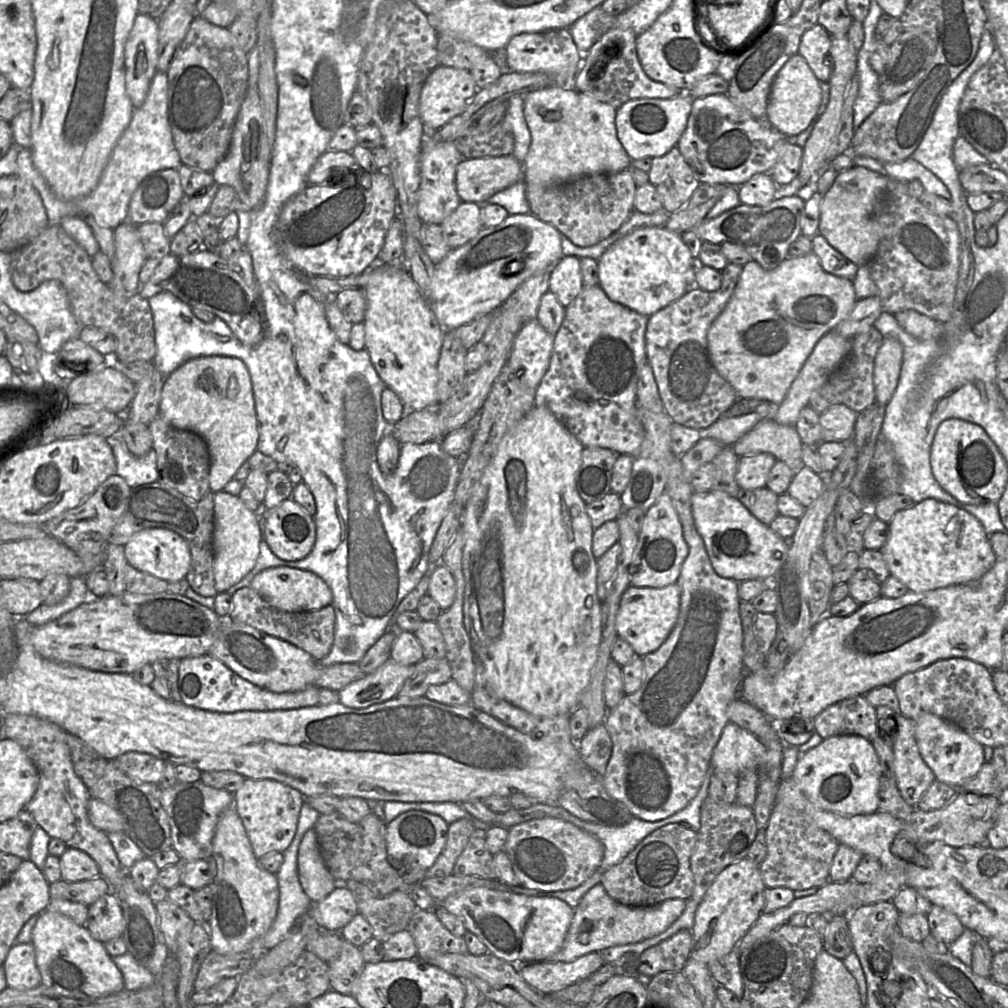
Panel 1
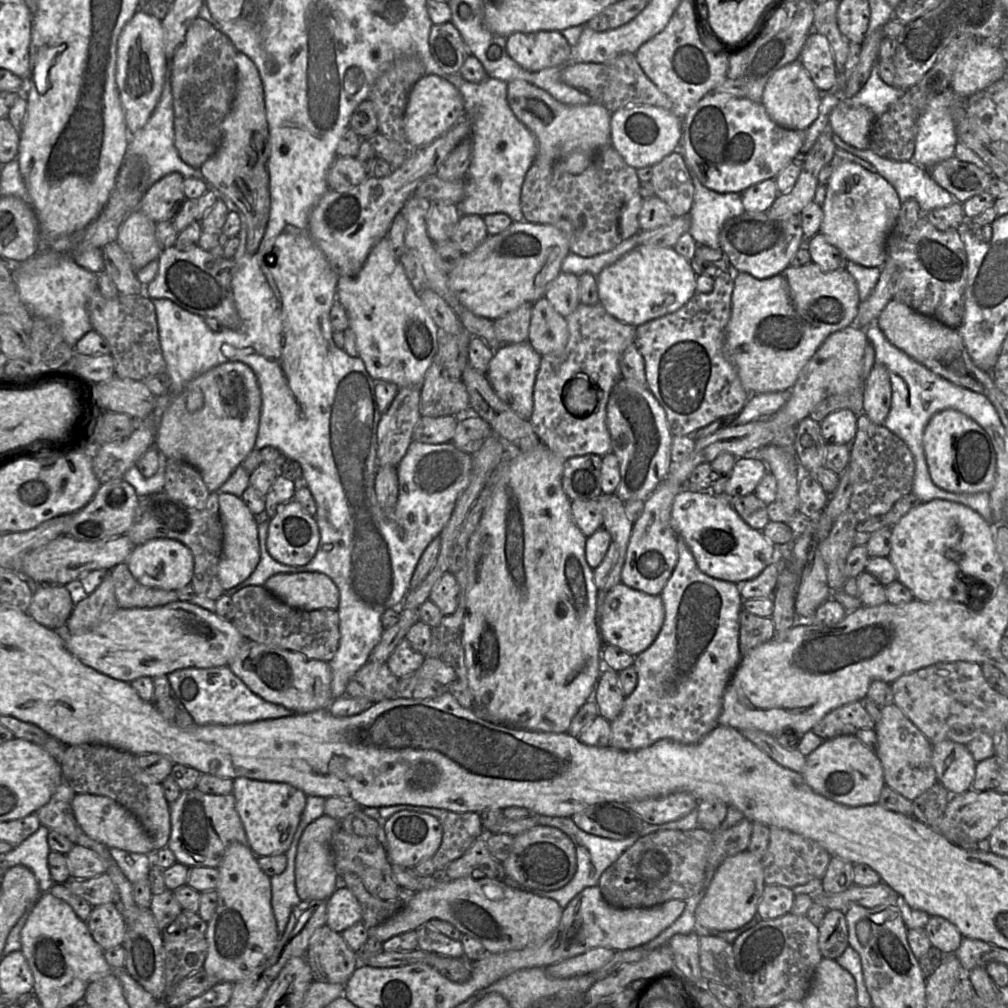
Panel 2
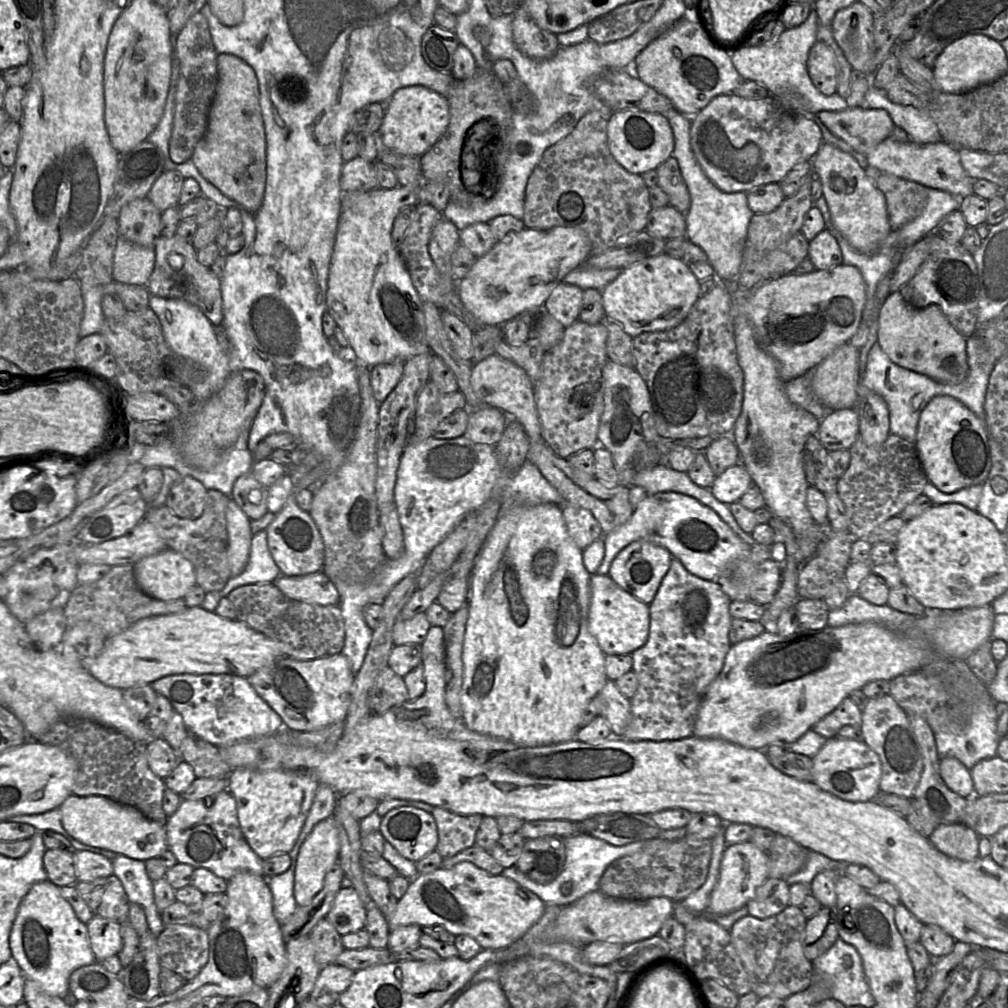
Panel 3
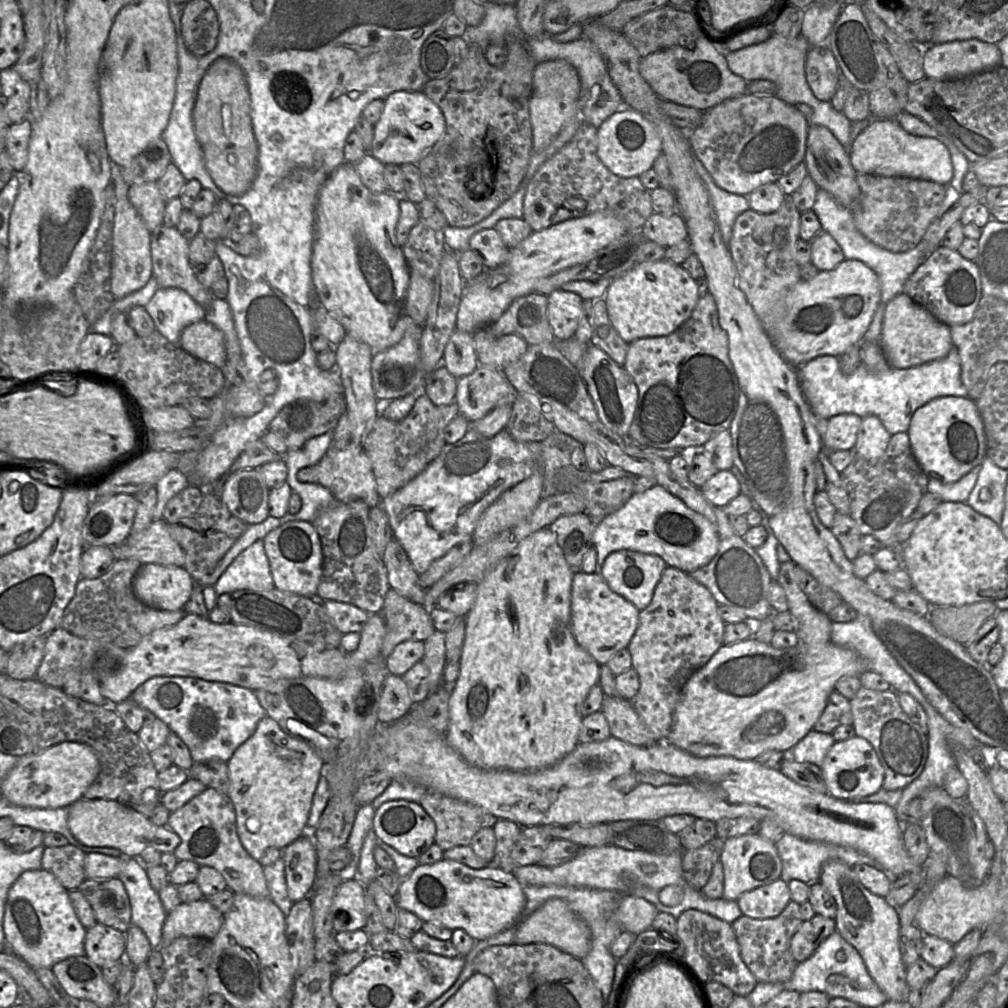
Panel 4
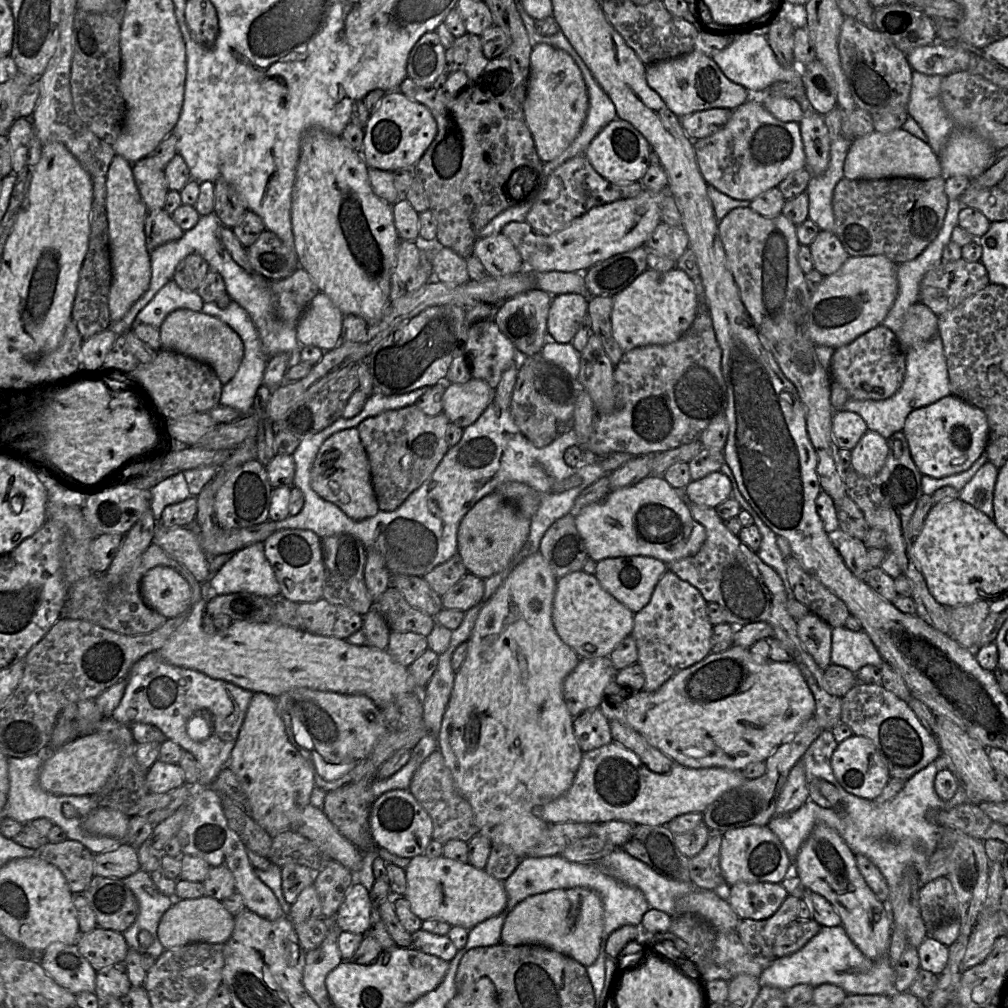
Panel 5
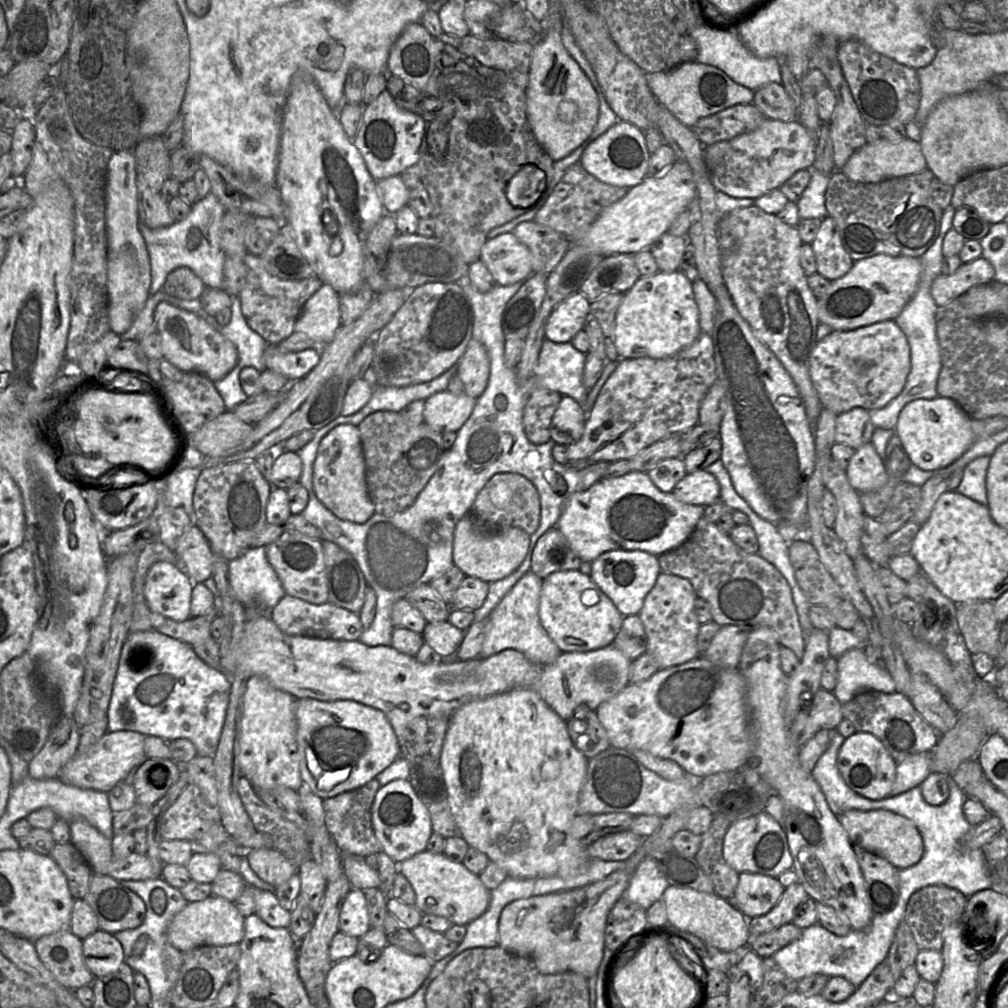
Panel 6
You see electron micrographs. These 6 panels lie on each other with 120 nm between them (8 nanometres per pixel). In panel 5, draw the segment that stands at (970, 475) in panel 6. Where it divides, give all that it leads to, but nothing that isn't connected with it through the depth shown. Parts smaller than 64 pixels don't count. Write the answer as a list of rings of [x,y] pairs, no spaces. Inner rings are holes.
[[[990,461],[983,464],[959,492],[959,498],[994,520],[994,488],[999,469]]]

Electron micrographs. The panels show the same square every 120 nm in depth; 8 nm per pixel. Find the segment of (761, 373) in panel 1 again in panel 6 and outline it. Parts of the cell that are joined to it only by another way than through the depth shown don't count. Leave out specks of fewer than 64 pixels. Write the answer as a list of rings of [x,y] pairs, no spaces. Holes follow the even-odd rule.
[[[877,254],[855,261],[849,272],[831,281],[826,294],[817,300],[818,320],[838,331],[895,320],[916,293],[920,275],[920,257]]]

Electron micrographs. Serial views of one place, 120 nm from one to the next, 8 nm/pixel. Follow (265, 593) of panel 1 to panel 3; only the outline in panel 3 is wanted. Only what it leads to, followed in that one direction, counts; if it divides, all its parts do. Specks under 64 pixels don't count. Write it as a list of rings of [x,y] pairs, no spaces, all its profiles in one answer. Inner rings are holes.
[[[322,571],[304,576],[281,575],[273,584],[290,599],[321,606],[339,606],[338,590]]]

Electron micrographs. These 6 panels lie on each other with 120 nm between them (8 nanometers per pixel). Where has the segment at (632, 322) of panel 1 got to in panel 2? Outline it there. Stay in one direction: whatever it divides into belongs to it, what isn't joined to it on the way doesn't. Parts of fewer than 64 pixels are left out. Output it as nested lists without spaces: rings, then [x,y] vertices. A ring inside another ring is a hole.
[[[580,303],[565,320],[568,341],[564,350],[560,354],[541,355],[533,391],[533,413],[529,421],[541,442],[564,460],[586,454],[604,456],[612,451],[607,403],[613,387],[622,377],[620,358],[626,348],[634,344],[636,327],[620,322],[600,303]],[[580,377],[588,380],[597,392],[593,412],[584,417],[572,415],[563,402],[565,383]]]

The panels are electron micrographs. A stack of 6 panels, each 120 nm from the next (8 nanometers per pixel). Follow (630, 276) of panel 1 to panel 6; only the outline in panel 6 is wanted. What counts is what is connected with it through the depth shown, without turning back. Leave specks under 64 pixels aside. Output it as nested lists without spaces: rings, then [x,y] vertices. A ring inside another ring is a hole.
[[[680,269],[640,276],[624,294],[615,324],[615,345],[620,358],[670,357],[689,346],[701,333],[699,310],[692,282]]]

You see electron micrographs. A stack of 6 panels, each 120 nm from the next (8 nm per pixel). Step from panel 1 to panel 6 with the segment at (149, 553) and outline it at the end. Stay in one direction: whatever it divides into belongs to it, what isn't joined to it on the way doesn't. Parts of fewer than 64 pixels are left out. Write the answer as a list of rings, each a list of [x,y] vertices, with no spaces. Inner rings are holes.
[[[159,561],[146,575],[144,596],[151,611],[174,621],[185,621],[191,617],[193,587],[184,568]]]

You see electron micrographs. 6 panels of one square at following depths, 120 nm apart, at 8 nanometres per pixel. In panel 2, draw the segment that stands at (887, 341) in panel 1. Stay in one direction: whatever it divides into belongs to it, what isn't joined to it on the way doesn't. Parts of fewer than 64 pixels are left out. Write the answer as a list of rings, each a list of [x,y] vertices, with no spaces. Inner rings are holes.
[[[874,363],[864,382],[863,413],[877,425],[883,425],[891,407],[891,382],[888,369]]]

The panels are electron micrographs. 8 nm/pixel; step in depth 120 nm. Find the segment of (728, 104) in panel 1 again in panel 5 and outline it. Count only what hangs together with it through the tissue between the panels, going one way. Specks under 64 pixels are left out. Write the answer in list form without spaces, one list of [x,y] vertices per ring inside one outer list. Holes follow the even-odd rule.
[[[759,97],[749,98],[733,110],[726,125],[718,132],[693,142],[700,172],[708,185],[737,200],[751,201],[761,193],[777,187],[790,173],[806,166],[800,125],[782,122],[772,116],[759,102]]]

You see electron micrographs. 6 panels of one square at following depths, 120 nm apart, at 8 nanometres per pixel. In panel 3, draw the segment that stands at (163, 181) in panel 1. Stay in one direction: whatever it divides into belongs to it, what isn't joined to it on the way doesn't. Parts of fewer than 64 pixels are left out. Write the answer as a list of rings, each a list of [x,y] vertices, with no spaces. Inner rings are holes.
[[[177,170],[163,171],[147,197],[161,213],[168,208],[179,206],[184,180],[184,176]]]

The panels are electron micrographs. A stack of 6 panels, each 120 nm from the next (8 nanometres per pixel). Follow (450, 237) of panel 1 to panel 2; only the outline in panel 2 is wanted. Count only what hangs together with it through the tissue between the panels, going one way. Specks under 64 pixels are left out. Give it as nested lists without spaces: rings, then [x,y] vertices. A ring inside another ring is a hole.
[[[477,214],[461,215],[452,234],[452,240],[464,254],[473,252],[487,237],[484,219]]]

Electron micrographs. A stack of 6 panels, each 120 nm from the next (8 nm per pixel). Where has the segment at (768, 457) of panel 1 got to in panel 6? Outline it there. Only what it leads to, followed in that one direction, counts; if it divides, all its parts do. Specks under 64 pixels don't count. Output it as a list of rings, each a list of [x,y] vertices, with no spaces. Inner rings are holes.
[[[701,470],[687,473],[676,484],[672,494],[685,504],[707,507],[719,500],[720,486],[714,475]]]

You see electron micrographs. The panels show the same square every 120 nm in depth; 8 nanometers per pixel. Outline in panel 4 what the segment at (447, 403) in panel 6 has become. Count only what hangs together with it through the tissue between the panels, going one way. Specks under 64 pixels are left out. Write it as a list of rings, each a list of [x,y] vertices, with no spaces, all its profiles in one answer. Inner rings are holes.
[[[477,365],[471,374],[458,378],[454,402],[458,406],[459,414],[469,423],[473,423],[499,404],[513,403],[515,397],[516,391],[502,371]]]

